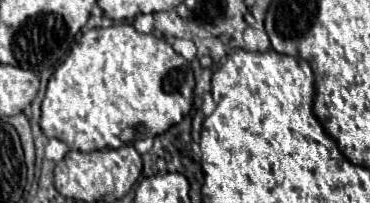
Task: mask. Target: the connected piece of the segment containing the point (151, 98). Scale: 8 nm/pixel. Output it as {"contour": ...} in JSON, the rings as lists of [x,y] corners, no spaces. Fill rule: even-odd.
{"contour":[[[131,23],[97,27],[83,33],[81,41],[73,45],[69,57],[55,69],[49,79],[47,93],[41,105],[41,129],[47,137],[61,139],[69,149],[77,151],[101,151],[119,149],[139,139],[157,137],[169,127],[183,121],[193,107],[193,69],[191,63],[181,57],[163,37],[153,33],[139,33]]]}

